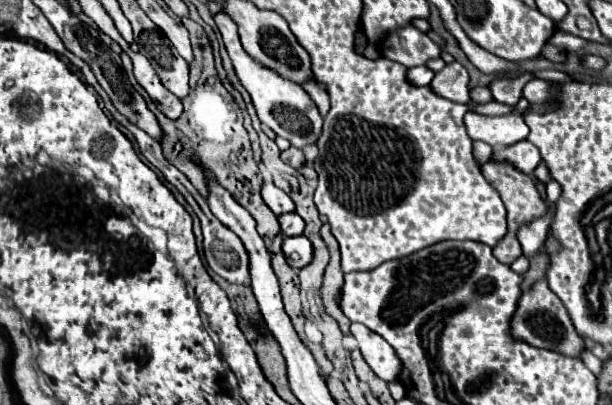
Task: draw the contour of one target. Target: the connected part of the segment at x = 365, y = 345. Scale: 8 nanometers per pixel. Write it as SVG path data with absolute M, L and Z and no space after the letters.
M351 323L351 333L359 343L359 349L369 363L371 369L399 369L403 363L399 363L399 355L395 355L395 349L377 333L363 327L361 323Z

